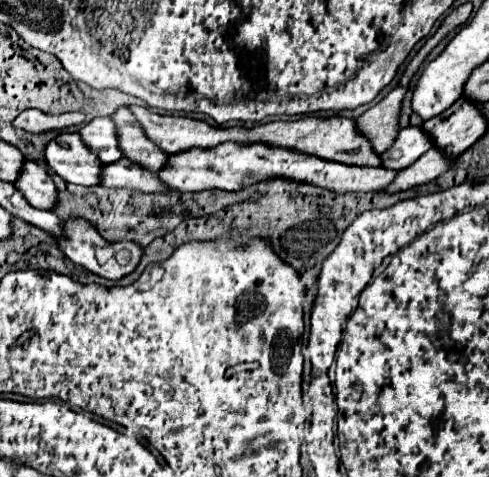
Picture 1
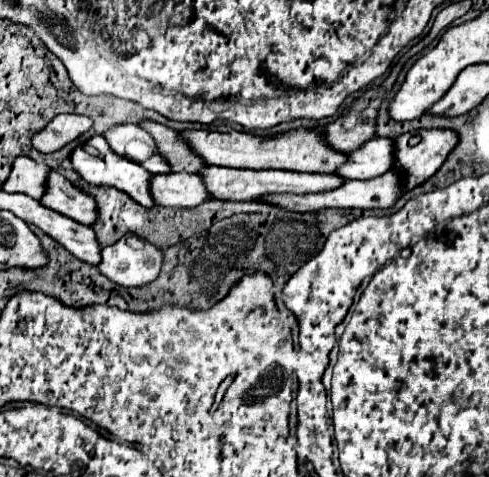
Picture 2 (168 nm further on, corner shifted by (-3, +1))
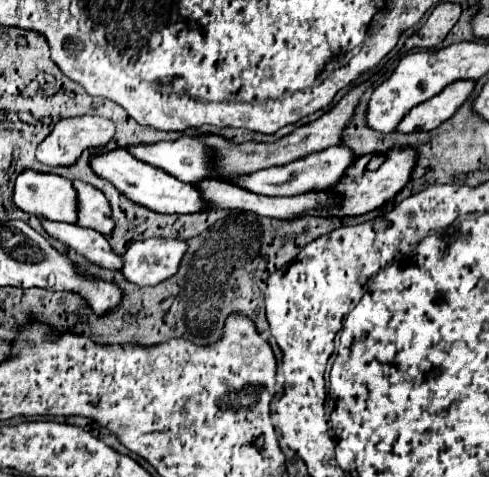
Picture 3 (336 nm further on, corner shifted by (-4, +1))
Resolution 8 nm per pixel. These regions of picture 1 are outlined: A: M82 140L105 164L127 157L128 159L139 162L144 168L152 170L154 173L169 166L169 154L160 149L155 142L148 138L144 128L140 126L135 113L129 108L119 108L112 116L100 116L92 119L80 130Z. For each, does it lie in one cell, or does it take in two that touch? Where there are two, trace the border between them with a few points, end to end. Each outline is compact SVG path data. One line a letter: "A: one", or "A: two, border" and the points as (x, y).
A: two, border (111, 116), (118, 131), (119, 146), (124, 156)

